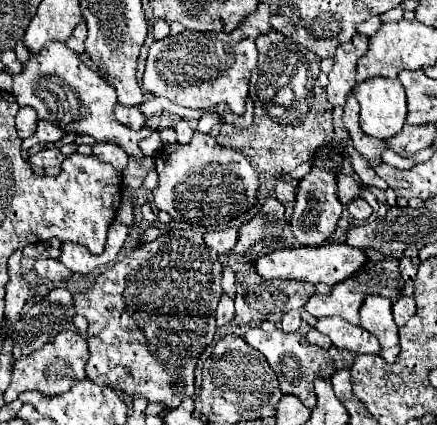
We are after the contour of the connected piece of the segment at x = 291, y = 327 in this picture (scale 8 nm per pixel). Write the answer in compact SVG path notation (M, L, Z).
M287 311L281 319L281 329L285 333L293 333L299 329L299 323L301 323L301 317L299 317L299 311Z

